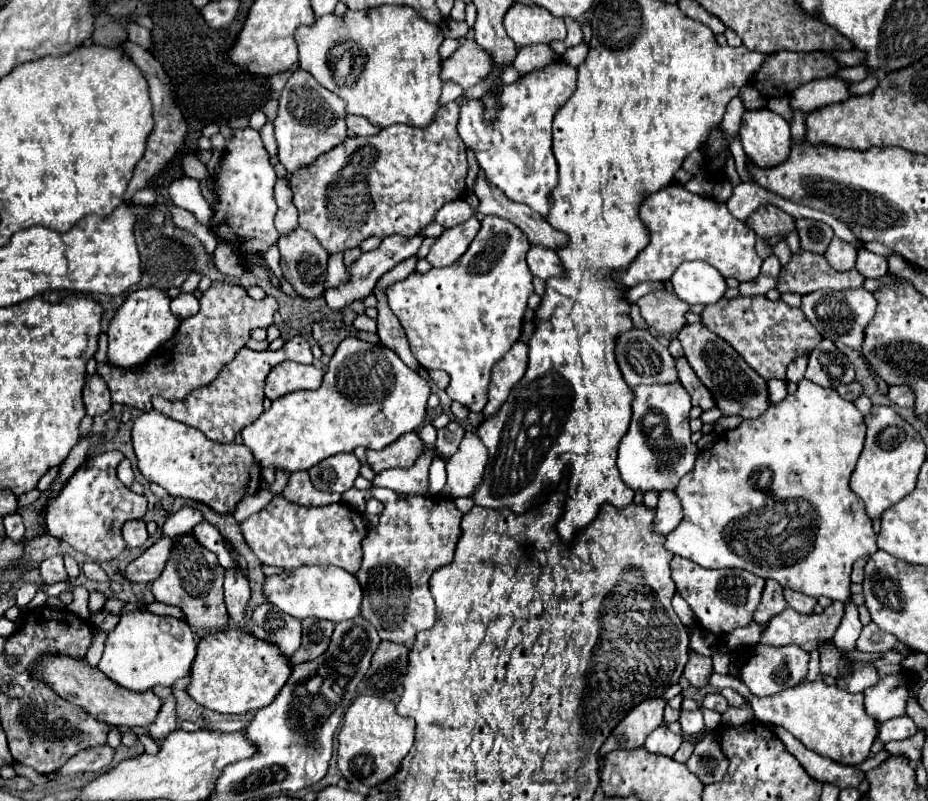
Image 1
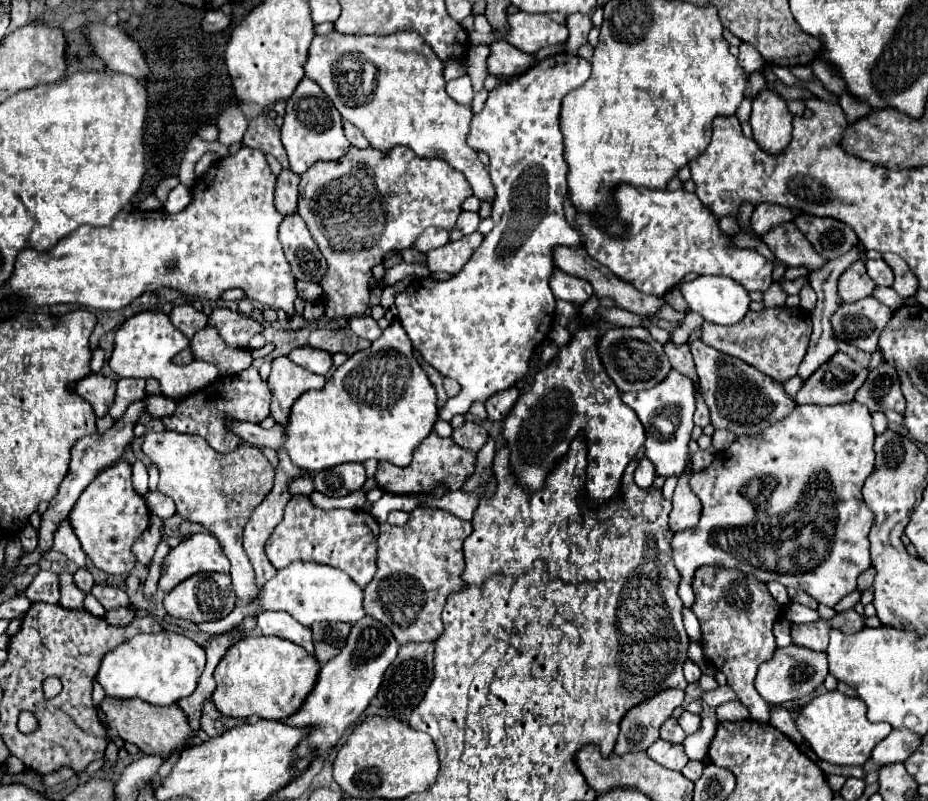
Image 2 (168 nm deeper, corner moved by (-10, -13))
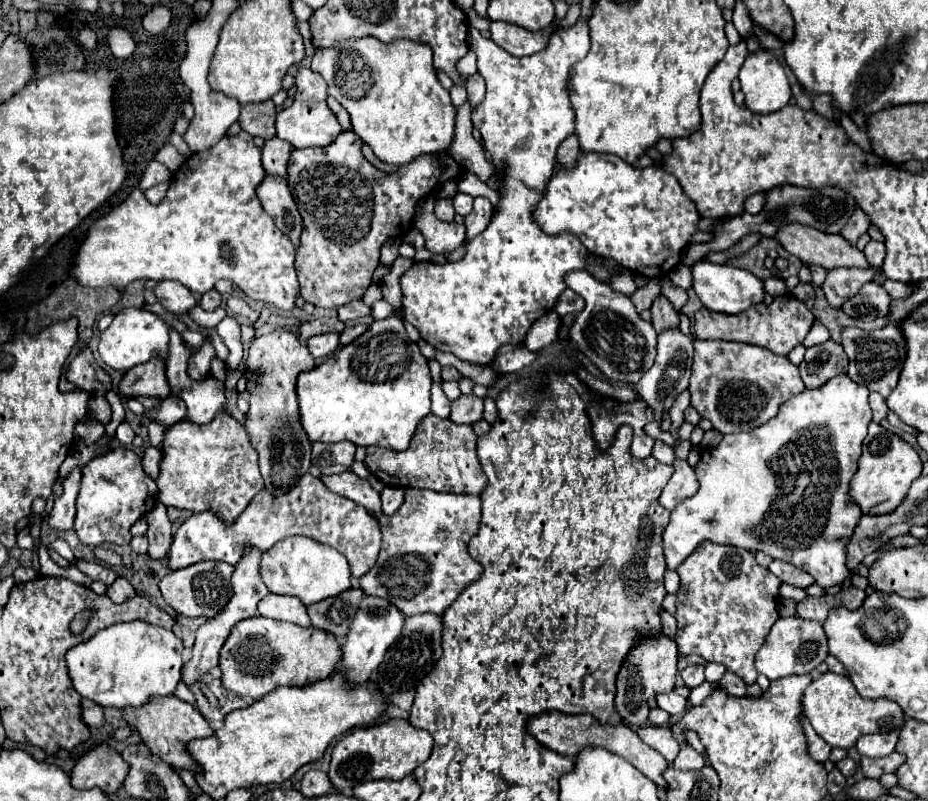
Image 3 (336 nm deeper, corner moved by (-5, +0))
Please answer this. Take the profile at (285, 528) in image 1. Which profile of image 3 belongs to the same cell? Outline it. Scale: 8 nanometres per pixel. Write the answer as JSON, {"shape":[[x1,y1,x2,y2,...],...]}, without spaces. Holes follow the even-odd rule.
{"shape":[[307,473,289,493,271,495,267,489,259,491,251,499,249,507,245,507,245,511,231,525,223,523,213,511,193,513,173,537,169,567,183,569,187,565,209,559,237,565,247,545,259,551,267,551,277,541,293,535,305,535,341,551,351,565,353,579,363,577,375,565,381,549,381,531,377,519,373,515,369,517,365,507,329,491,321,479]]}

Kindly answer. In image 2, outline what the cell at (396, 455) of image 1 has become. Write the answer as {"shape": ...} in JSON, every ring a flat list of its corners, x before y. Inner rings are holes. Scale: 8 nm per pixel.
{"shape":[[432,432,414,450,414,458,408,466,400,468,390,462,380,462,378,470,376,470,376,480,378,480,378,486,390,494,430,494,430,490,434,490,434,486,438,486,438,482,446,482,446,486,450,486,450,490,458,490,462,486,462,482,466,480,466,476,470,476,474,472,474,460,476,460,476,454,470,454,470,452,462,450,460,446,454,446,452,438,442,440,442,438,438,438,438,434]]}

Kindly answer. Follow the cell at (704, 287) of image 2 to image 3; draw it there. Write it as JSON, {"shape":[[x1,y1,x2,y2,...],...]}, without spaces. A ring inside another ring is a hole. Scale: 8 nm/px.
{"shape":[[699,261,693,265,693,289,707,309,727,313,727,315,743,313,749,307,761,303,765,297,763,281,755,277,751,271,739,269,733,265,717,265,709,261]]}

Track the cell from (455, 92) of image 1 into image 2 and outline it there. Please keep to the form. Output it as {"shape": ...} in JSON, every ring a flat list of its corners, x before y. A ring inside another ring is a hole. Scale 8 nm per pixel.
{"shape":[[462,76,462,78,456,78,456,80,450,80,446,84,446,92,458,102,458,104,472,104,472,84,470,84,470,78,468,76]]}

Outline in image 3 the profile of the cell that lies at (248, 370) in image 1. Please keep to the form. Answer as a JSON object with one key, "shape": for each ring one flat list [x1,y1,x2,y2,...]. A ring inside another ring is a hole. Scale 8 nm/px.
{"shape":[[325,333,325,335,311,337,307,341,307,347,315,359,329,357,339,347,339,333]]}

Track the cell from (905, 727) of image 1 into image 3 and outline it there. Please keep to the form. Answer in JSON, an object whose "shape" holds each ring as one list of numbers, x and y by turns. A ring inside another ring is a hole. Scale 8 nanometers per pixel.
{"shape":[[899,731,863,735,857,739,855,749,859,751,859,755,865,755,865,757,885,757,885,755,893,753,897,739,899,739]]}

